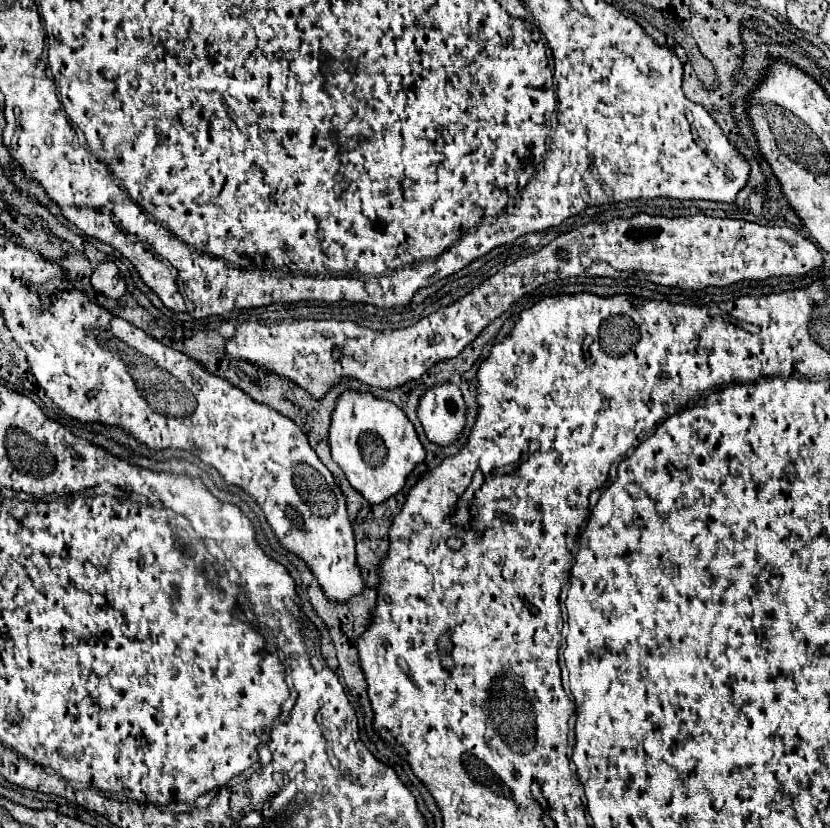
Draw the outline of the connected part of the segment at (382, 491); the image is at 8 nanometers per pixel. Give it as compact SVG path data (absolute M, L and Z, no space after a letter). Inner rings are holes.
M347 390L339 396L331 416L329 446L333 460L345 472L349 484L371 504L381 504L397 494L413 466L425 458L425 450L405 412L389 400L357 390Z

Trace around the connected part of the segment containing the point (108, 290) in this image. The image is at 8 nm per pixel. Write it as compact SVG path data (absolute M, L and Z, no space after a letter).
M101 262L95 266L91 276L91 284L97 292L103 292L109 298L121 298L127 292L125 278L121 270L113 262Z

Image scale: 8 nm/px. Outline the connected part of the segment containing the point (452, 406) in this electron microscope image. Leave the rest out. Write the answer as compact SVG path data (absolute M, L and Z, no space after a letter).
M441 382L427 388L419 398L417 416L431 442L447 446L457 440L465 426L465 402L459 386L453 382Z

